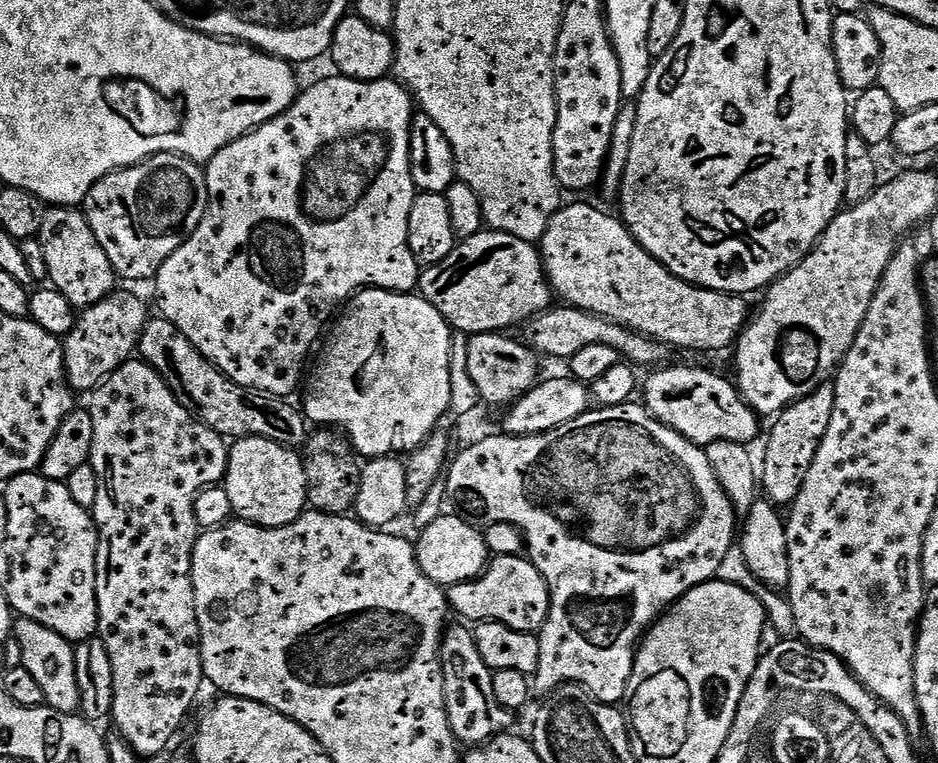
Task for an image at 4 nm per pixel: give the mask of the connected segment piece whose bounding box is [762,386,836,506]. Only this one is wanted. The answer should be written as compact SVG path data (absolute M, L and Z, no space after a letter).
M825 386L817 392L803 396L801 400L785 408L779 413L776 425L768 436L768 449L764 452L764 468L762 464L762 488L766 490L767 499L776 506L790 506L798 498L802 486L806 482L806 474L810 474L810 466L818 454L818 446L836 415L835 387Z

